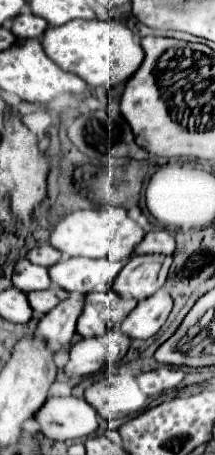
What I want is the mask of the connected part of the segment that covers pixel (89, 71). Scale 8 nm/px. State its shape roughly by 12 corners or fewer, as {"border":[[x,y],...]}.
{"border":[[71,20],[41,44],[93,88],[125,84],[145,56],[115,20]]}

